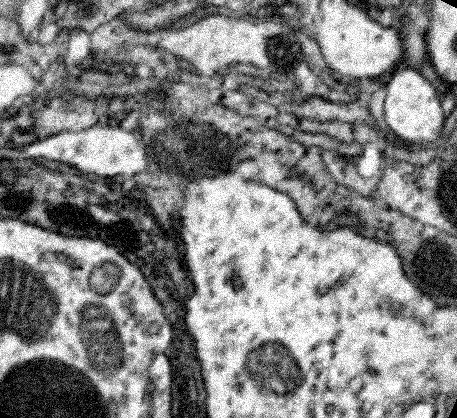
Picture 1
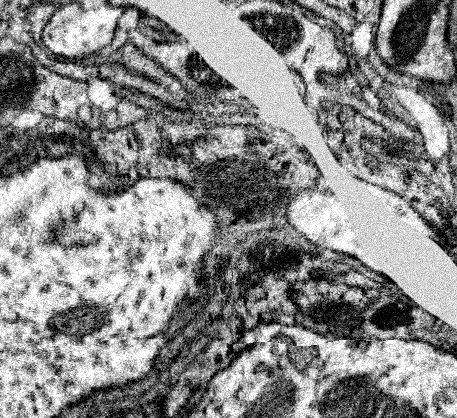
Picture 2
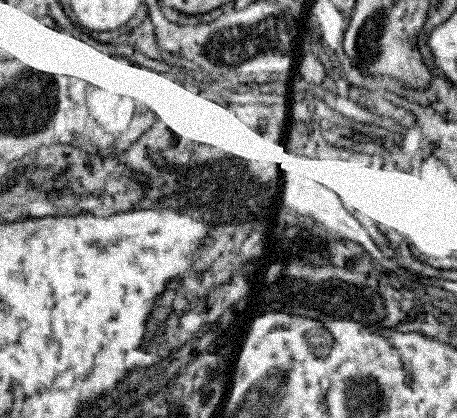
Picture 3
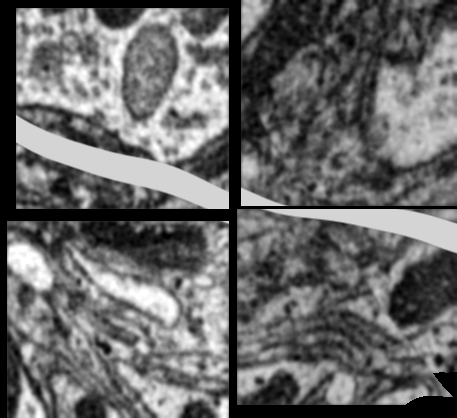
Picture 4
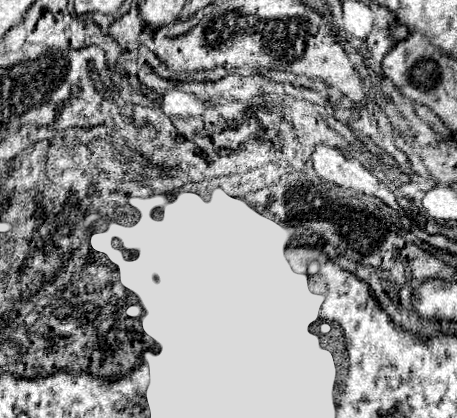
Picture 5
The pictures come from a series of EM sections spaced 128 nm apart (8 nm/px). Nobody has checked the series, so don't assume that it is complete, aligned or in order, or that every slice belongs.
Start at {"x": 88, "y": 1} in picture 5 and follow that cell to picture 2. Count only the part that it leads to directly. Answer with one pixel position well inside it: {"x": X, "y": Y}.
{"x": 82, "y": 29}

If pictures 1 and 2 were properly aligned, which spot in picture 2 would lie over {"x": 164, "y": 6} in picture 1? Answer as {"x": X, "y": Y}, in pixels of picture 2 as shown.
{"x": 378, "y": 56}

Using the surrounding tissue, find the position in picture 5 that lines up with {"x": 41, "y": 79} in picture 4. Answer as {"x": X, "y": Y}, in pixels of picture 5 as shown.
{"x": 437, "y": 375}

